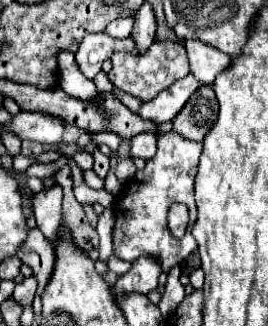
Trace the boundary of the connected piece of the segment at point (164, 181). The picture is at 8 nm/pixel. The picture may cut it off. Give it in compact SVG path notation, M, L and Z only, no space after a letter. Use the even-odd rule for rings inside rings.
M176 131L158 133L158 151L152 159L146 161L142 171L136 171L136 179L128 181L122 191L122 199L116 199L116 225L112 231L114 255L122 261L136 261L140 257L152 257L162 263L164 273L168 273L174 265L180 265L198 245L192 237L192 225L196 223L196 201L194 201L194 179L196 167L202 153L202 143L188 141L180 137ZM150 171L150 177L146 177ZM172 203L190 205L190 223L188 231L182 239L172 237L166 225L168 207Z

